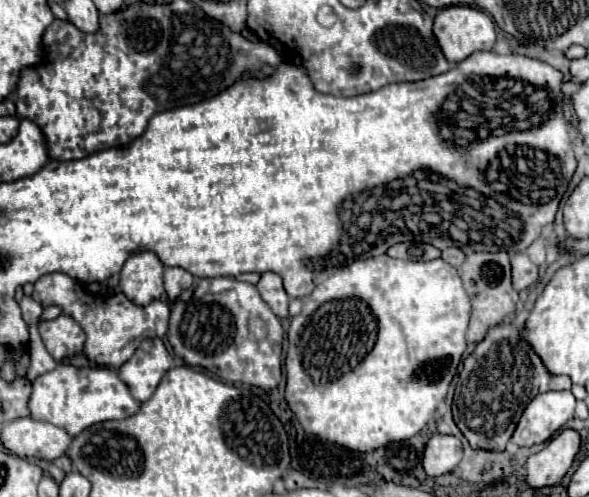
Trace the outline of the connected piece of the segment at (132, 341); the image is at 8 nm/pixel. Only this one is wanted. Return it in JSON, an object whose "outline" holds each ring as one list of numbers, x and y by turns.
{"outline":[[49,273,43,275,35,283,33,299,41,303,41,307,49,307,51,303,63,309,63,315,71,315,77,325,85,331,85,347,83,353,89,361,119,369,141,345,143,339,149,337,163,337,167,333,169,323,169,307,163,301,151,301,147,307,139,307,131,303,123,293,115,295,95,295,89,293,85,287,79,287,79,281,63,275,63,273]]}

